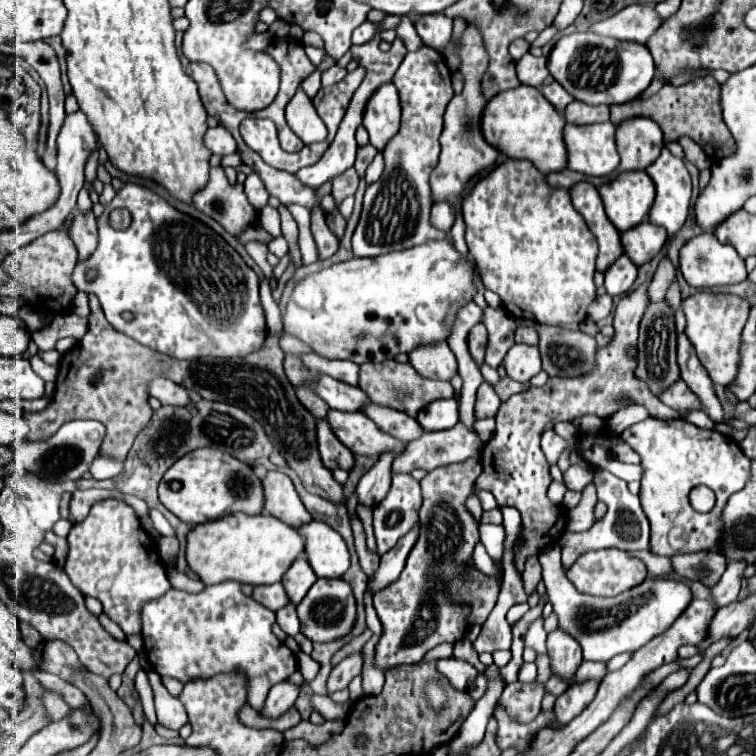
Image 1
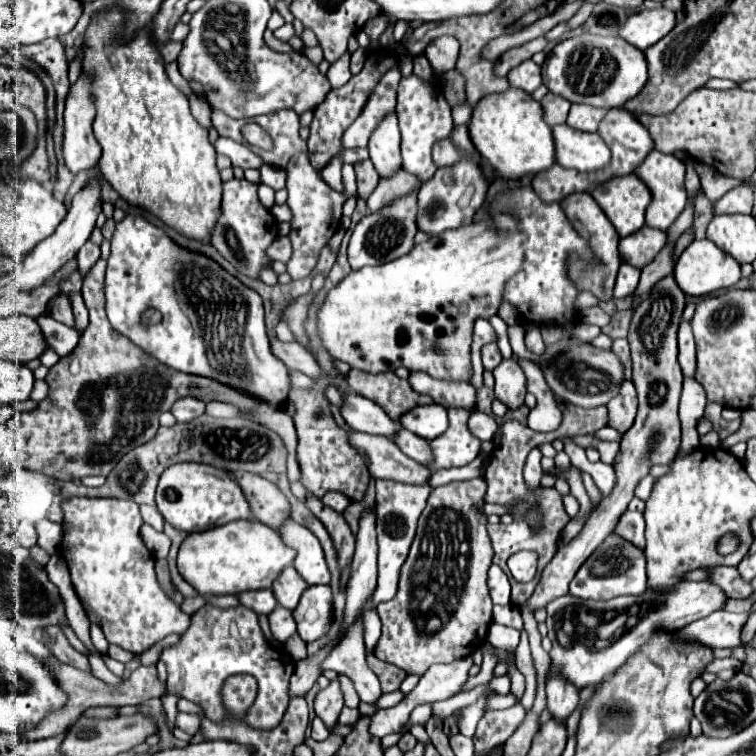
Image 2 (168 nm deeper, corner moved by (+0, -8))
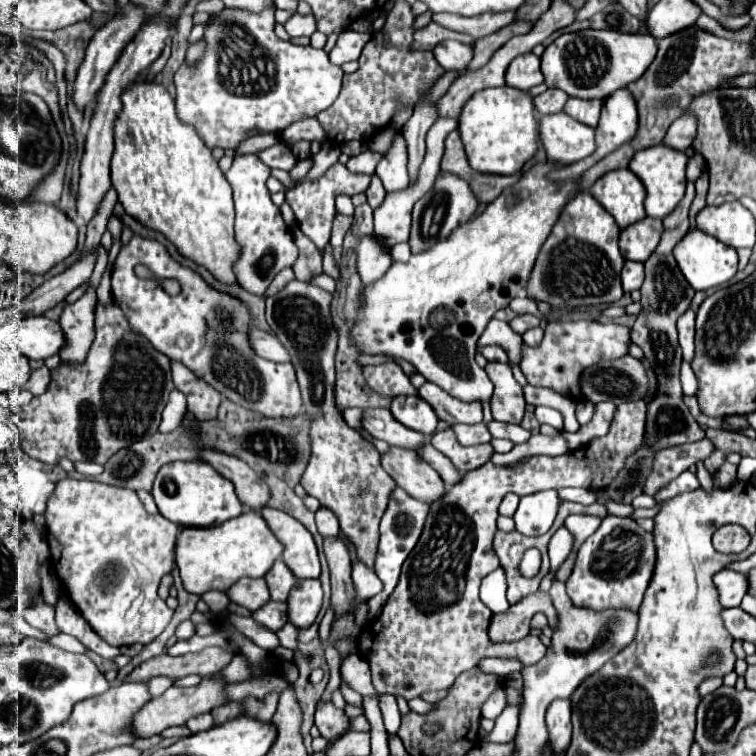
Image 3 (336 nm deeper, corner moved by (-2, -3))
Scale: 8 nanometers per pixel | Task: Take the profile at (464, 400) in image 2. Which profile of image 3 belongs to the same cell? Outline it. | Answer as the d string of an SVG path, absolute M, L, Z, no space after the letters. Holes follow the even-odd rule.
M425 382L419 388L419 396L425 402L429 402L429 406L433 406L433 410L437 412L437 416L443 422L447 422L451 426L455 426L455 424L477 424L483 420L483 412L481 412L479 402L471 402L471 404L461 402L431 382Z

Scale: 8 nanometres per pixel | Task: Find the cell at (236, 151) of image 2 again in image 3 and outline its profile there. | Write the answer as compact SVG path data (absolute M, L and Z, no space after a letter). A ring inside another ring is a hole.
M279 142L279 144L275 144L275 146L267 148L267 150L263 150L263 160L265 160L267 166L281 168L285 172L289 172L297 164L297 158L293 156L291 148L287 144L283 144L283 142Z

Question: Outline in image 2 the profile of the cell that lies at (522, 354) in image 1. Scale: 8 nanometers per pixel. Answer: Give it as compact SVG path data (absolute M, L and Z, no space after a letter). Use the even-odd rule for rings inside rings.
M503 359L493 369L493 375L495 375L495 395L497 395L497 399L501 399L503 403L507 403L509 409L519 407L525 401L525 395L527 395L527 377L525 377L523 369L519 367L519 363L515 359Z

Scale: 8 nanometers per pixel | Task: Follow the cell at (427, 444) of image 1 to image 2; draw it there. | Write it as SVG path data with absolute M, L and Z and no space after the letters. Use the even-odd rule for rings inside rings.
M449 407L449 429L439 435L437 439L433 439L431 445L431 453L433 459L431 463L427 463L427 469L431 473L439 471L439 469L449 469L449 467L463 467L469 465L481 447L481 441L475 439L467 427L467 419L469 419L469 411L465 411L465 407Z

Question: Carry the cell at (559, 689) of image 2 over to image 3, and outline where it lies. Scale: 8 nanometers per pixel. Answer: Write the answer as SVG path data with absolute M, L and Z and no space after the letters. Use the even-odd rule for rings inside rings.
M555 700L547 708L547 730L549 746L553 754L561 754L569 748L571 742L571 702Z

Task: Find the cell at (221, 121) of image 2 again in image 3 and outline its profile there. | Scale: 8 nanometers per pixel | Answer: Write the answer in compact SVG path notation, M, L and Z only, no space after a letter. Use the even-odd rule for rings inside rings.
M337 162L337 164L333 164L327 170L327 174L323 178L313 180L313 182L297 184L293 188L293 192L287 192L287 202L293 208L293 214L297 218L297 224L301 228L301 232L307 234L315 242L315 246L319 250L323 250L325 244L331 238L331 224L333 224L335 214L337 214L337 210L335 210L335 196L341 194L341 192L345 192L349 196L365 192L369 188L369 184L371 184L371 174L353 174L353 172L347 170L347 166Z

